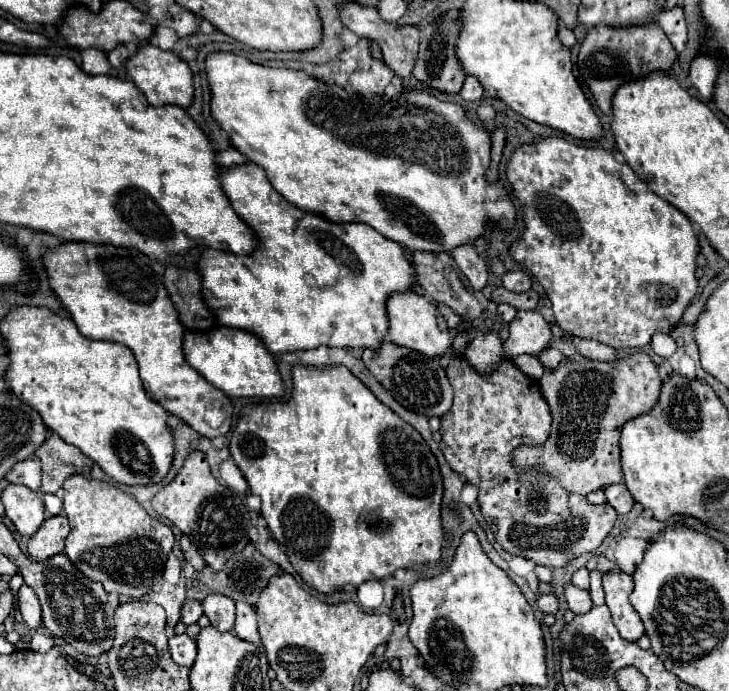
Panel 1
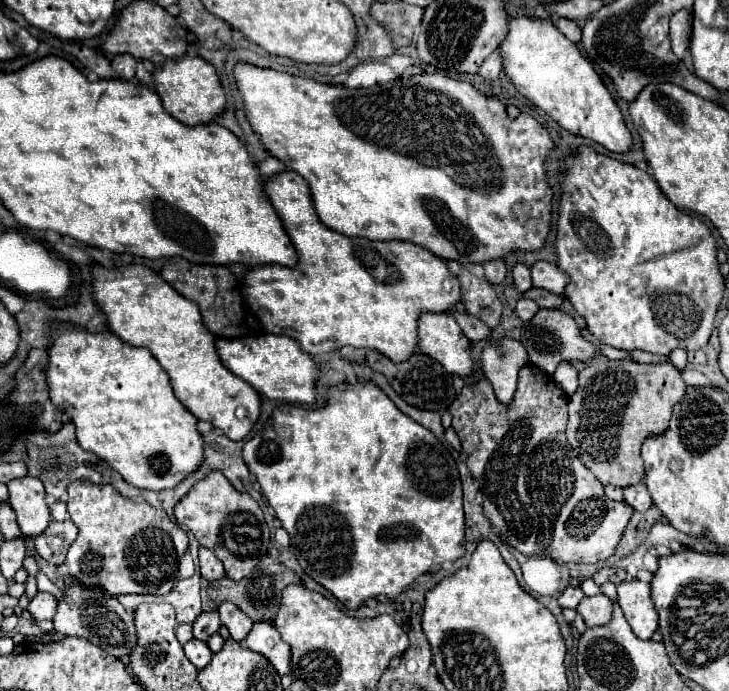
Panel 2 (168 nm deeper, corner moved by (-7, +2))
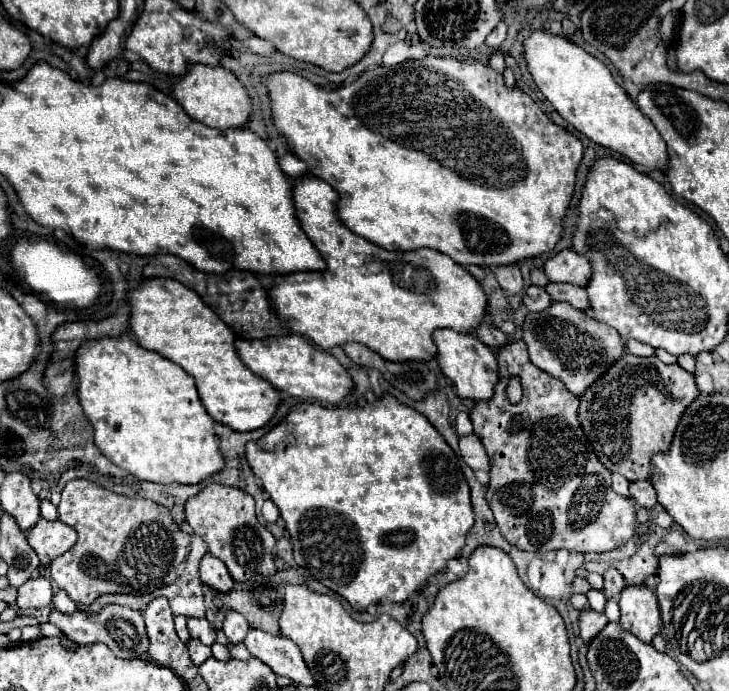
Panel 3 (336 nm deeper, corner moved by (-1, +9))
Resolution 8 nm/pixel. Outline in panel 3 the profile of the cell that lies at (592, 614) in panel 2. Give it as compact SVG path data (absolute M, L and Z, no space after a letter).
M581 609L579 611L579 629L581 629L581 639L587 643L591 641L591 637L595 637L603 627L605 623L609 623L607 615L605 613L597 613L593 609Z

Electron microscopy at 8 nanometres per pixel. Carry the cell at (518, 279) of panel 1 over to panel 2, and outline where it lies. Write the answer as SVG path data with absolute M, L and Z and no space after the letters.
M535 262L531 268L533 286L551 290L555 294L563 294L563 288L567 284L567 274L553 262Z

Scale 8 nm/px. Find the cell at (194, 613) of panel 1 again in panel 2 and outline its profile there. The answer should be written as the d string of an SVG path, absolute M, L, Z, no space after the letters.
M203 612L193 624L193 638L207 642L221 628L221 620L217 612Z

